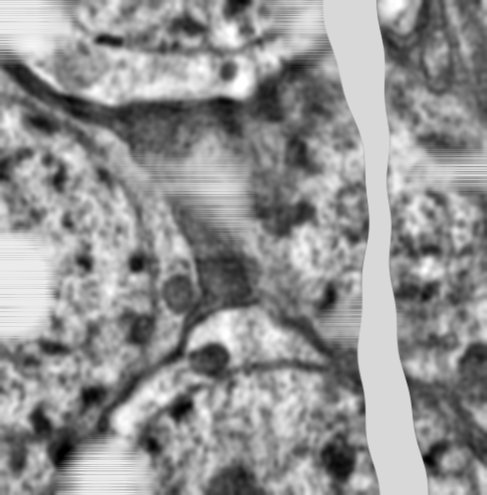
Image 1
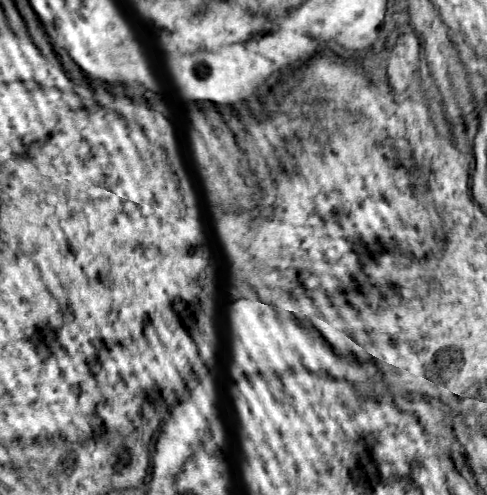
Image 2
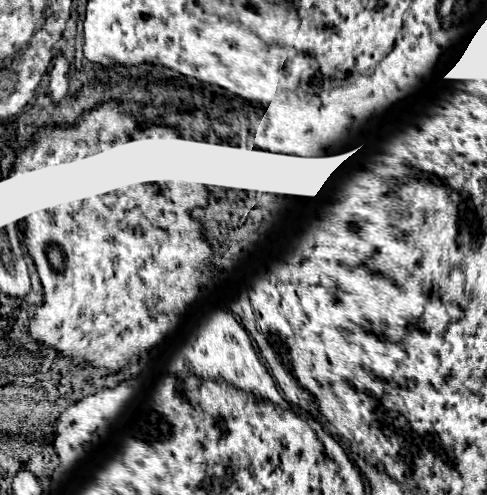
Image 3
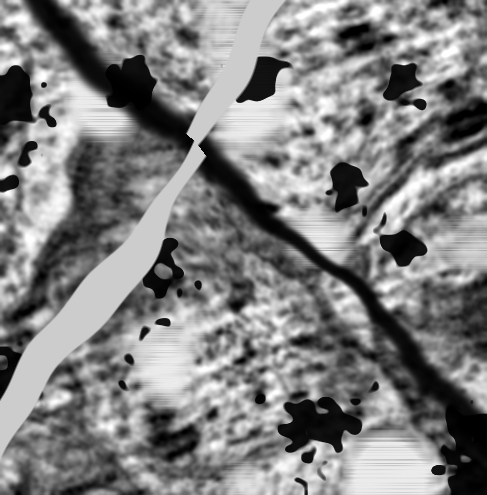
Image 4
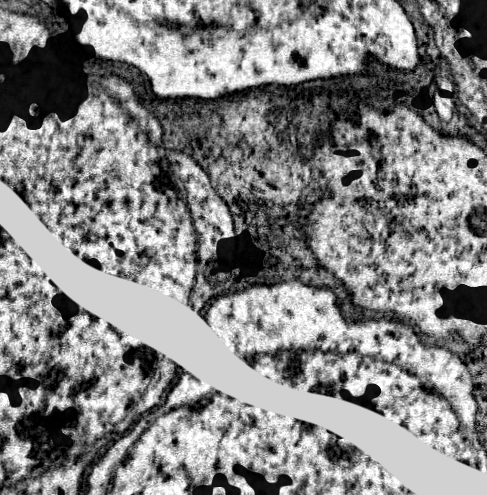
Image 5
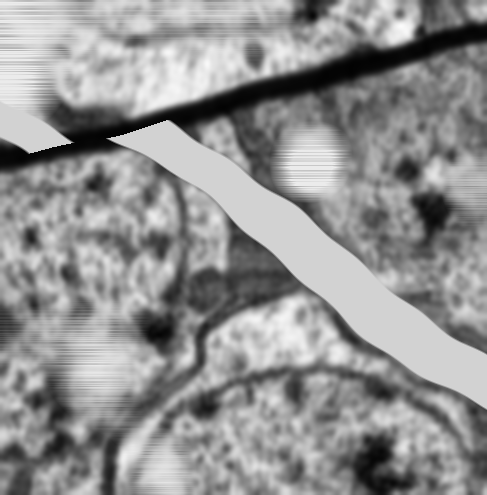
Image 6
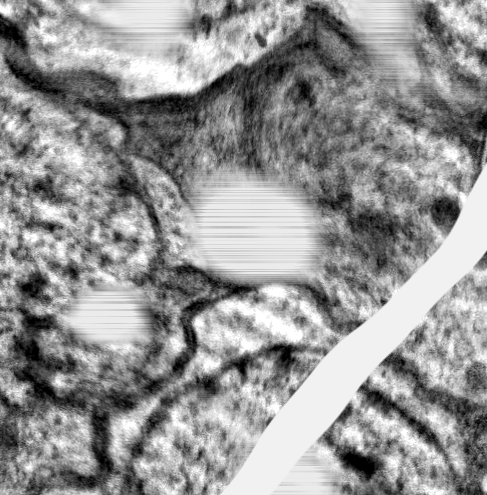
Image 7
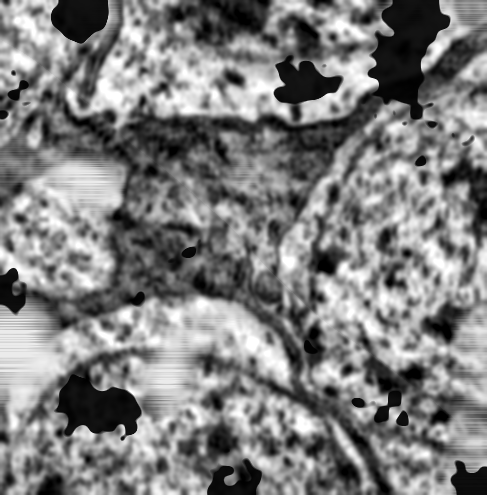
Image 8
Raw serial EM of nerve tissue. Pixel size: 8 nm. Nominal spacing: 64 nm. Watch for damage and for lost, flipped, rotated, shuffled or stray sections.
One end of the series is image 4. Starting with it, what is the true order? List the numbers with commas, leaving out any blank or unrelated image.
4, 1, 2, 6, 7, 5, 3, 8

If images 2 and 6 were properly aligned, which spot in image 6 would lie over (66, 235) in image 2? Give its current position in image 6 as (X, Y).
(28, 225)

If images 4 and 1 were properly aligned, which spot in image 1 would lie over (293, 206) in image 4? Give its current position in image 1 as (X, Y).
(130, 284)

